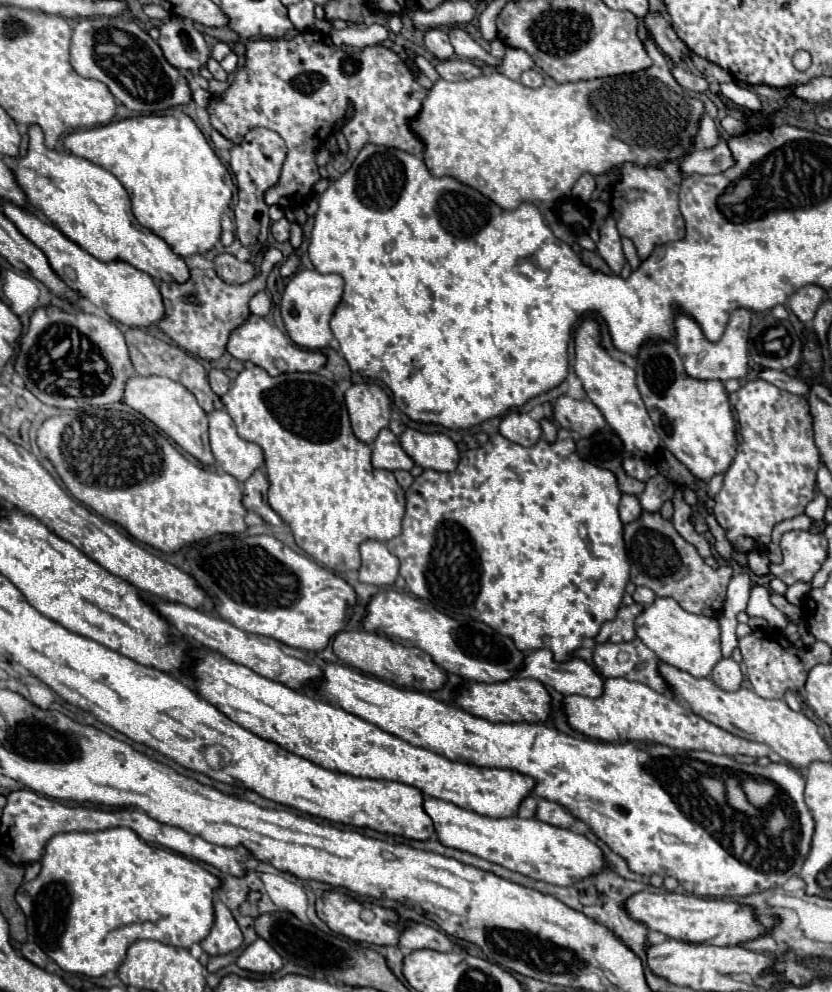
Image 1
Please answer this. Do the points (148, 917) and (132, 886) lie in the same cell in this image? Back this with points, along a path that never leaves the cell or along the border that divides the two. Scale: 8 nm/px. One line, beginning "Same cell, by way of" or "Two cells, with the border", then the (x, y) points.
Same cell, by way of (141, 898)

